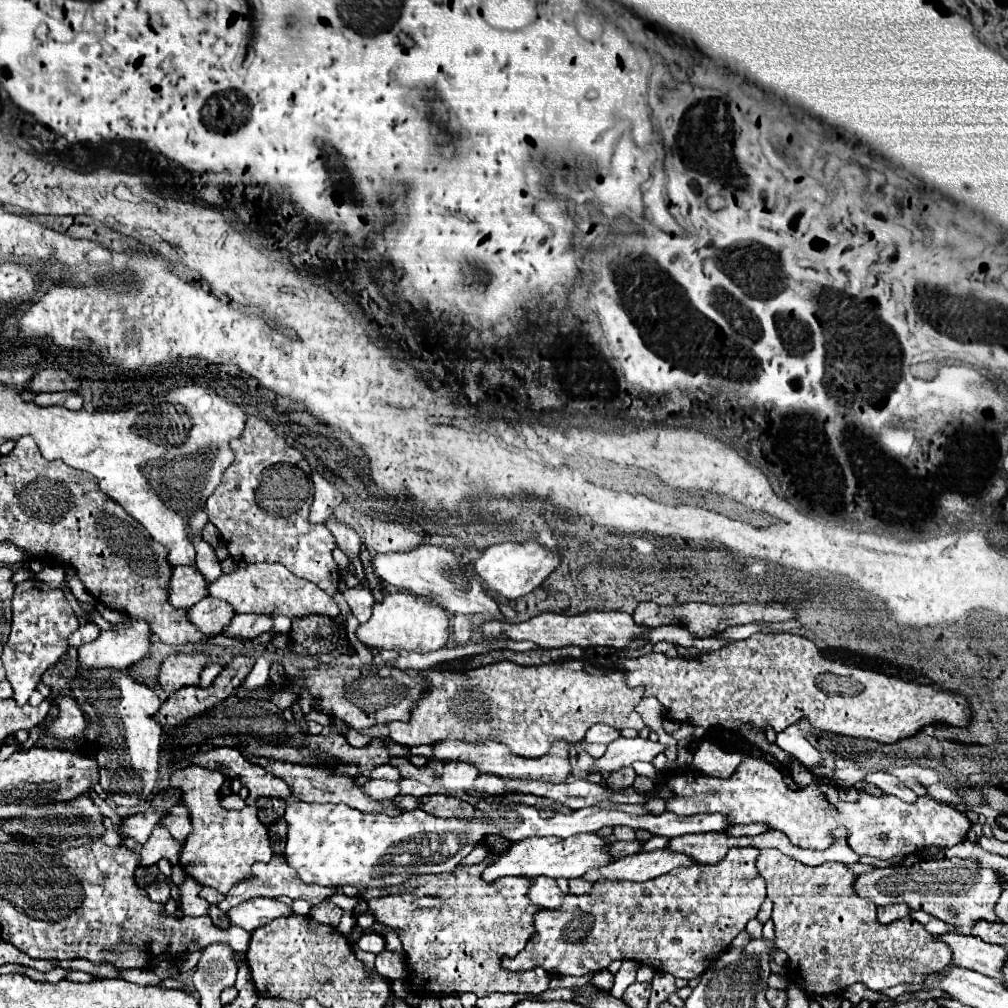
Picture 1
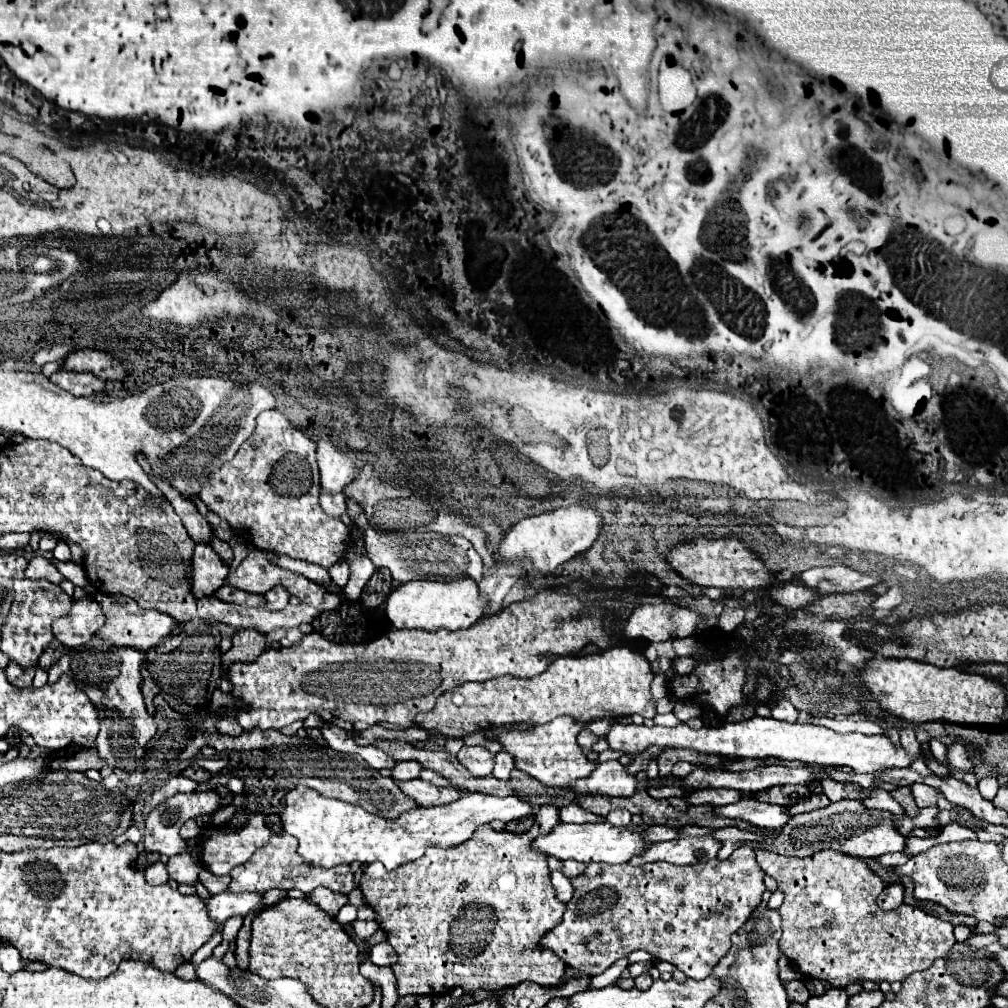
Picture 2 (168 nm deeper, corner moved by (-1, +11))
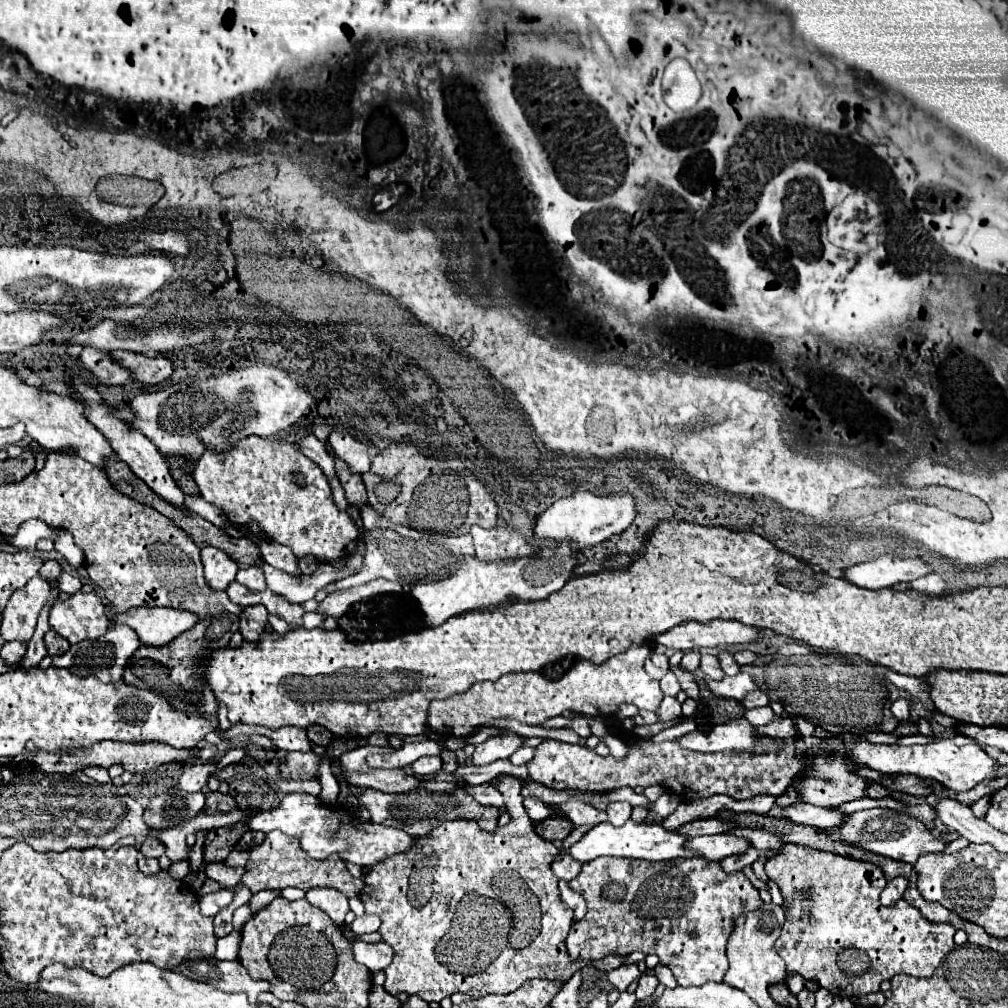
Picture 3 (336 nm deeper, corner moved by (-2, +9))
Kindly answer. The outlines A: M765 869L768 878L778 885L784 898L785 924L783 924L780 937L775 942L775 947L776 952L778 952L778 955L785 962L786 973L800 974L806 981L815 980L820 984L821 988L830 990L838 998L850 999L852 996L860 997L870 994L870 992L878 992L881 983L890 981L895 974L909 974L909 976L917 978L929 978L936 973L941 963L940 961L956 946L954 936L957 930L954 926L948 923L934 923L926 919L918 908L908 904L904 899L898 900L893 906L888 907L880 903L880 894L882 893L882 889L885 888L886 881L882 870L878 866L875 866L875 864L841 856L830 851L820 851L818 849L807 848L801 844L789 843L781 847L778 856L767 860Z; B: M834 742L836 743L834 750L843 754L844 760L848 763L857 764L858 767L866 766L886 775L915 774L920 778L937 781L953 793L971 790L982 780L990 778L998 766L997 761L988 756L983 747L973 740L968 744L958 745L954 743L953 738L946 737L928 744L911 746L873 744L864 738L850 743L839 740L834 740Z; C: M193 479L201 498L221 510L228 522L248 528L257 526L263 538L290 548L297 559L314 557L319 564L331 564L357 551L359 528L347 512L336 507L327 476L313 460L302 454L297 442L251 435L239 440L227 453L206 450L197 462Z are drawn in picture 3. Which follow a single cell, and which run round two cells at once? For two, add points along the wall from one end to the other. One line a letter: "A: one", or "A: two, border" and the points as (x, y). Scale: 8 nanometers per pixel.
A: one
B: one
C: one

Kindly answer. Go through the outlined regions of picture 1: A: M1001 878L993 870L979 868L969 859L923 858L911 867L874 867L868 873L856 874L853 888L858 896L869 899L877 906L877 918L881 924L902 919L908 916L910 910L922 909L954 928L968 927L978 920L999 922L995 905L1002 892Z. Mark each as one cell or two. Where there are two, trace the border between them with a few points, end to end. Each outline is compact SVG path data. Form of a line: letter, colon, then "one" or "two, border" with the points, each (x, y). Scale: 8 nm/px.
A: two, border (877, 906), (904, 902), (911, 909)

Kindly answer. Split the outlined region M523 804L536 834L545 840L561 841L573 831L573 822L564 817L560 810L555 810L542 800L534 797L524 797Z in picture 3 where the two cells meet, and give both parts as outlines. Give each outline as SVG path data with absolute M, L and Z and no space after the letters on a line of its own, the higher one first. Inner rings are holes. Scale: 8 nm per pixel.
M524 797L523 804L531 823L541 822L541 820L546 820L546 818L552 816L564 817L560 810L555 810L551 805L545 804L542 800L534 797Z
M552 816L541 822L533 823L533 827L536 834L545 840L561 841L571 834L574 825L567 817Z

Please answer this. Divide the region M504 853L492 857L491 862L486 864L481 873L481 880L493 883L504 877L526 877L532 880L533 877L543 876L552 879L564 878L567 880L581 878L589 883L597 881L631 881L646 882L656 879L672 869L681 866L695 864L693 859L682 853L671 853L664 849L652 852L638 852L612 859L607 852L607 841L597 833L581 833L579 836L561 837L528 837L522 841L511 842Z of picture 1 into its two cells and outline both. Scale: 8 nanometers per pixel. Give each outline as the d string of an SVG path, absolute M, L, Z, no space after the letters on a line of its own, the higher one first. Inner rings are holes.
M581 833L568 839L555 836L528 837L511 843L504 853L493 856L491 862L486 864L481 873L481 880L493 883L509 876L526 877L531 880L538 876L551 877L555 880L563 877L571 880L581 878L588 869L603 867L612 860L607 852L607 841L597 833Z
M664 848L612 859L603 867L588 869L581 879L589 883L597 883L597 881L646 882L669 873L676 867L692 864L695 862L690 857L682 853L671 853Z

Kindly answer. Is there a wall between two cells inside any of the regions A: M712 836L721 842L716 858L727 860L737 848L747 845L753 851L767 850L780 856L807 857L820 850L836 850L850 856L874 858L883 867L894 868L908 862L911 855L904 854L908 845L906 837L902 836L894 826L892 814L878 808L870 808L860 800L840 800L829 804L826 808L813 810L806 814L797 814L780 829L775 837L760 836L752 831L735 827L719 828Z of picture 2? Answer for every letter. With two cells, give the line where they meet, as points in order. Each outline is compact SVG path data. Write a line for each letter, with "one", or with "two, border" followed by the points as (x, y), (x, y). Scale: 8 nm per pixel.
A: two, border (903, 853), (901, 851), (889, 851), (874, 858)

